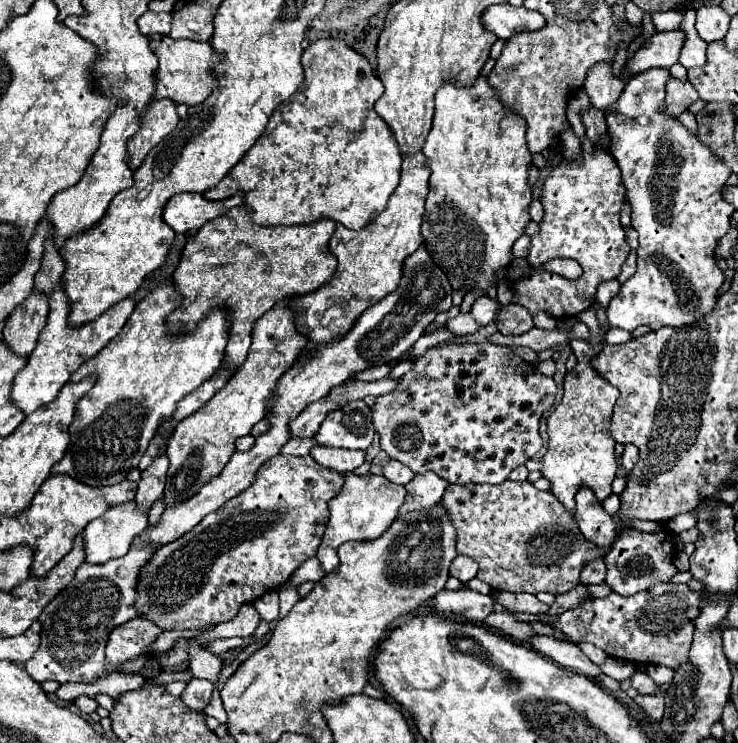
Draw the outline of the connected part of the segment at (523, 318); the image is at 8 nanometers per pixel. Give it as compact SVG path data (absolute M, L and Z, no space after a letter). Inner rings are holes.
M504 305L496 315L496 325L502 335L522 335L534 327L530 313L518 305Z

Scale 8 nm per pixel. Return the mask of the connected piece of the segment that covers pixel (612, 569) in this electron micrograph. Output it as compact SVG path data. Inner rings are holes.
M638 529L620 531L618 539L612 543L612 549L604 557L604 563L608 567L606 583L610 585L610 589L614 593L626 595L626 597L646 591L656 583L672 579L672 575L676 573L674 557L676 557L674 537L666 529L662 529L658 533L644 533Z

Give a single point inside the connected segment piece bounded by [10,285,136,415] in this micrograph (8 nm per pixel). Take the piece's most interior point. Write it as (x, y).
(61, 349)

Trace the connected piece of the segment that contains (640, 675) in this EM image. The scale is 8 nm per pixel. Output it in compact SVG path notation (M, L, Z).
M636 671L632 677L630 677L630 681L632 681L632 685L634 685L634 689L638 691L638 693L654 693L656 689L658 689L658 685L644 673L644 671Z

